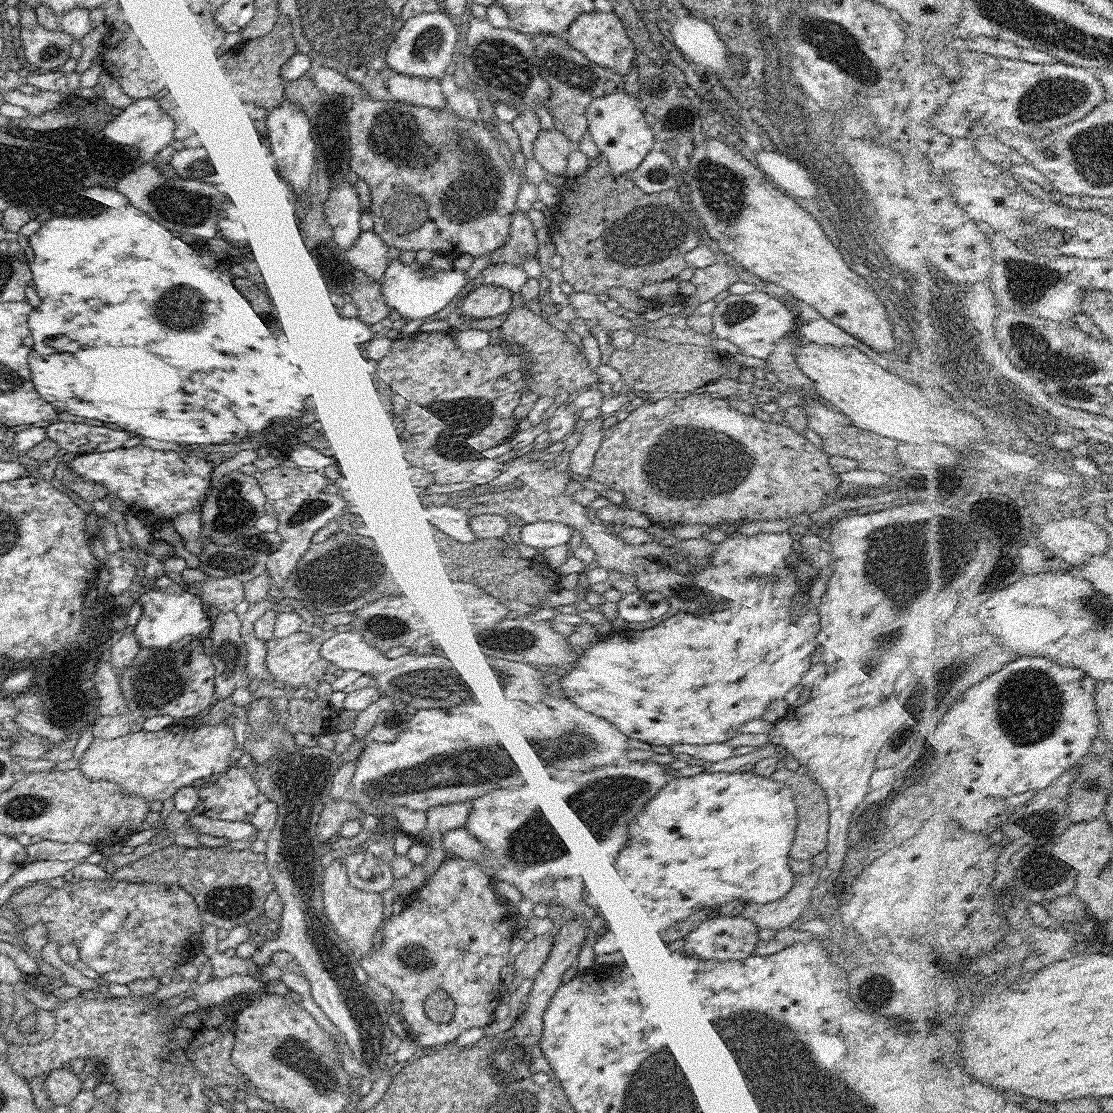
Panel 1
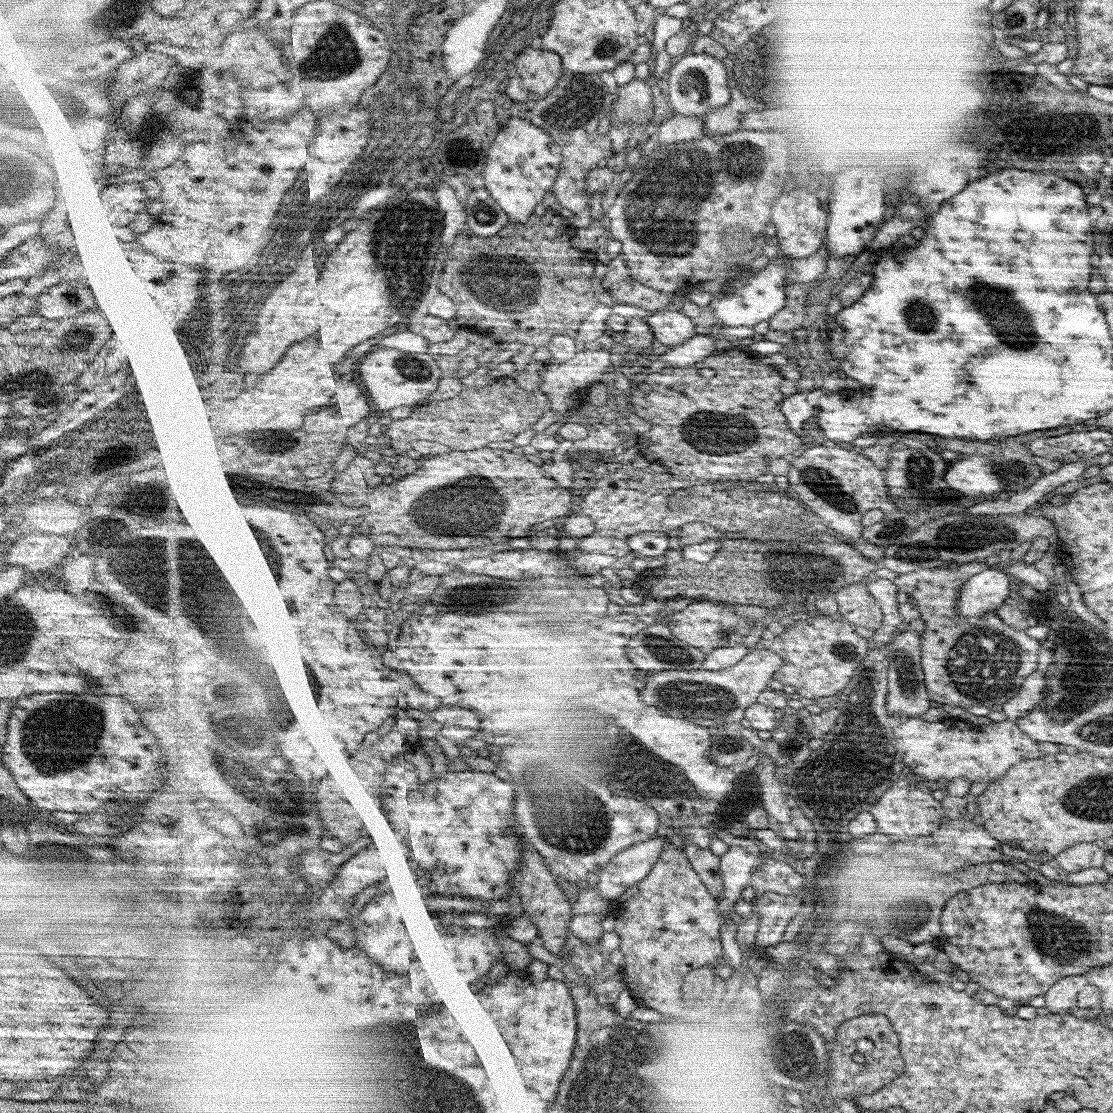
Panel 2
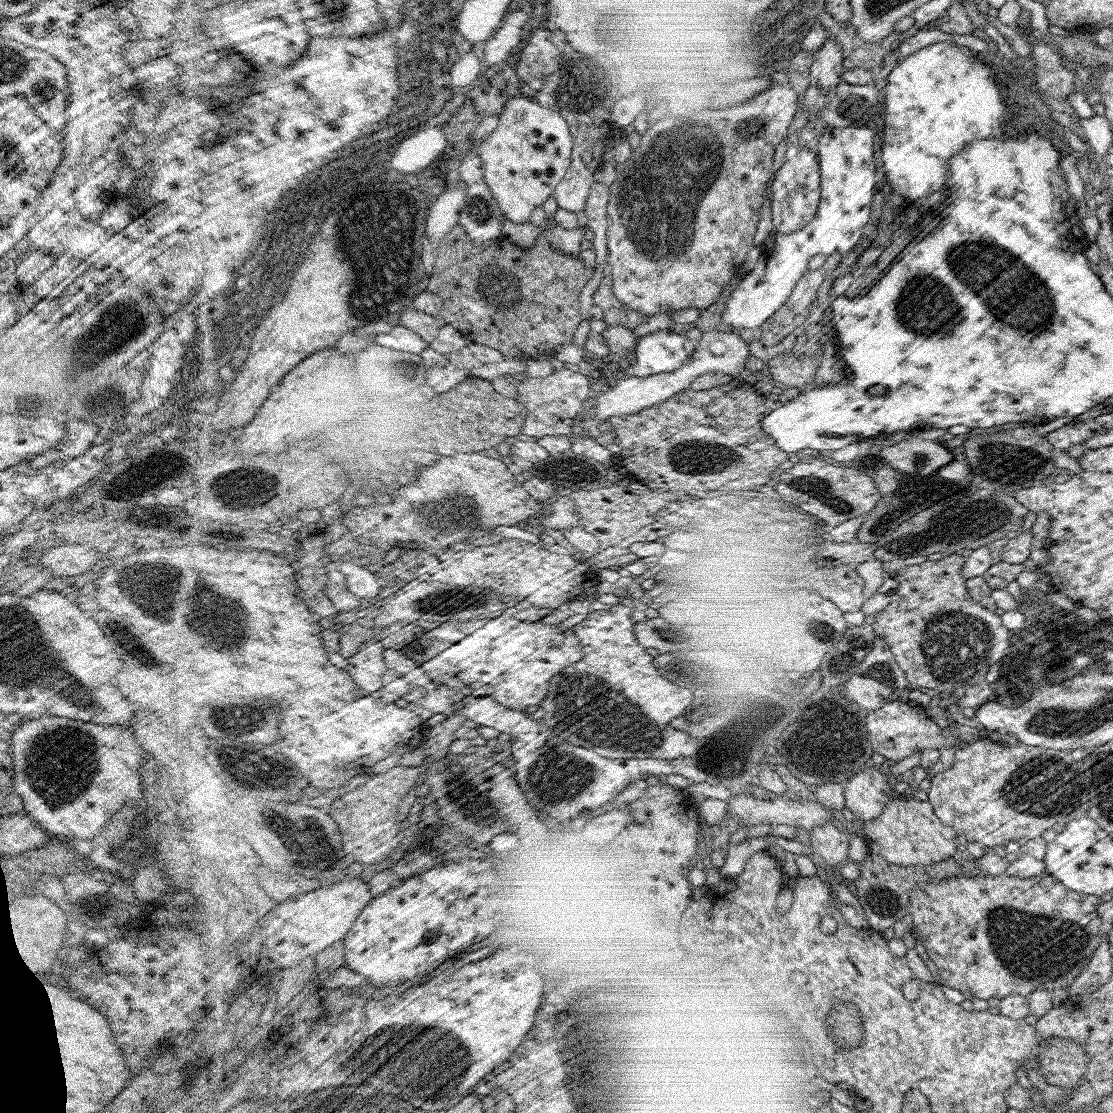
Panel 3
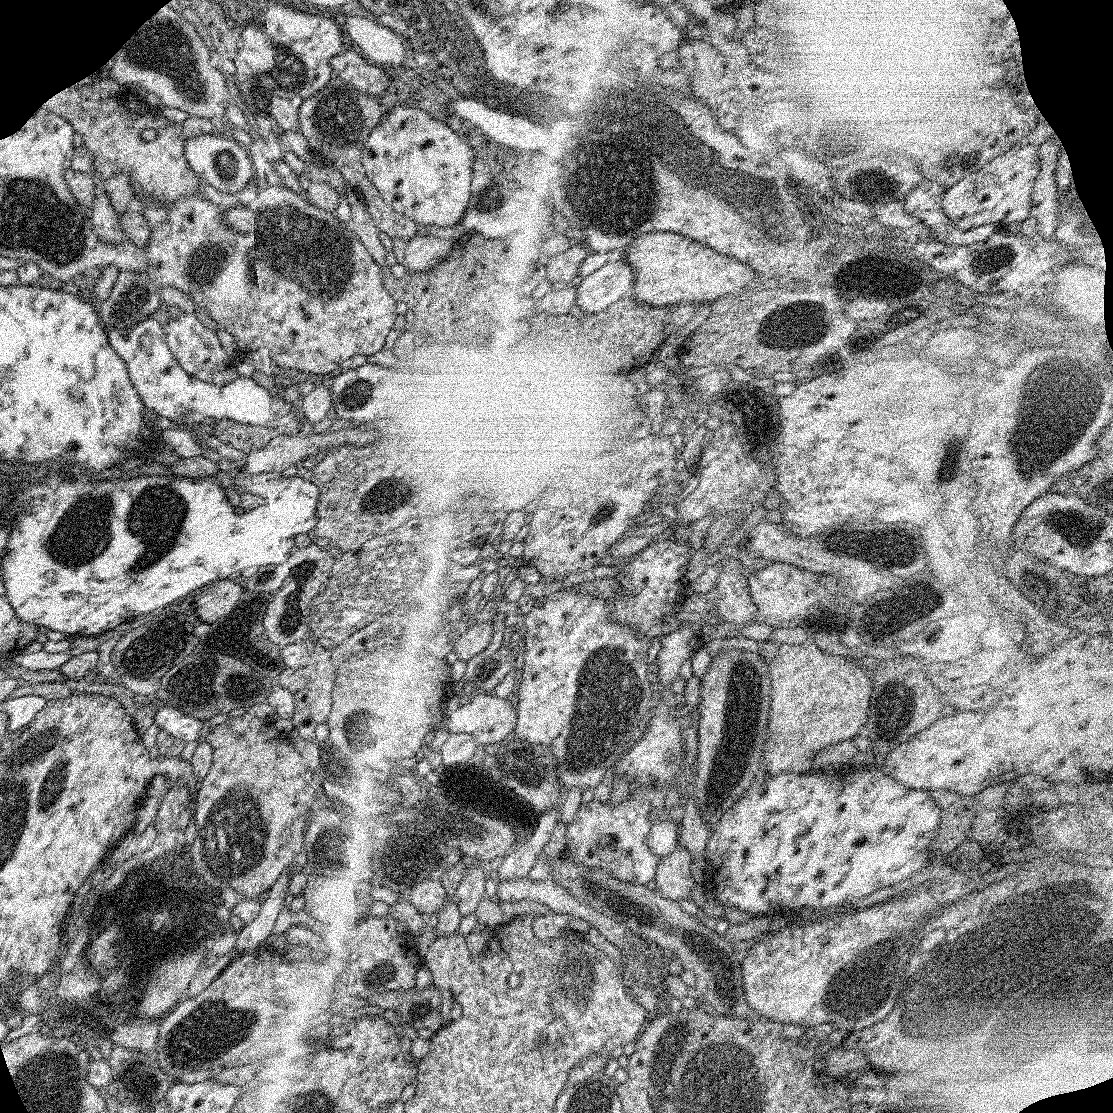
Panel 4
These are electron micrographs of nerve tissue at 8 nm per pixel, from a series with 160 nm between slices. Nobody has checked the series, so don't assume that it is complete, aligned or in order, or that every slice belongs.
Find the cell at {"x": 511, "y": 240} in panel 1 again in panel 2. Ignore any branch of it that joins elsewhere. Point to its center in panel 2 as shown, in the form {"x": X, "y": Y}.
{"x": 617, "y": 282}

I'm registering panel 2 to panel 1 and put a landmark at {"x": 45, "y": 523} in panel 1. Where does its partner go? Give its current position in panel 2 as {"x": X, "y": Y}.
{"x": 1106, "y": 526}

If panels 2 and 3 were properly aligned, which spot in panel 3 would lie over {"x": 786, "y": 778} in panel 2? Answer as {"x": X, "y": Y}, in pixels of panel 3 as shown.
{"x": 763, "y": 738}

